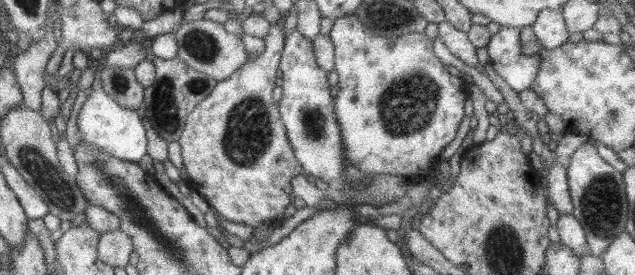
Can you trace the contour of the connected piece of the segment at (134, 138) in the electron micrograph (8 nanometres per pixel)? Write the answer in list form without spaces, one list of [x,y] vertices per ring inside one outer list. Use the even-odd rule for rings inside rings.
[[[102,60],[94,61],[96,65],[96,77],[92,84],[92,92],[82,105],[78,114],[77,127],[82,142],[98,146],[106,155],[120,159],[120,161],[140,162],[148,154],[146,130],[136,110],[119,106],[104,90],[99,73],[103,70]]]

